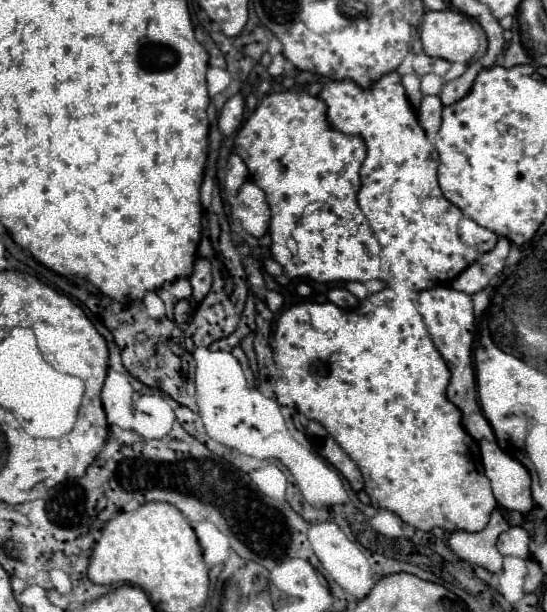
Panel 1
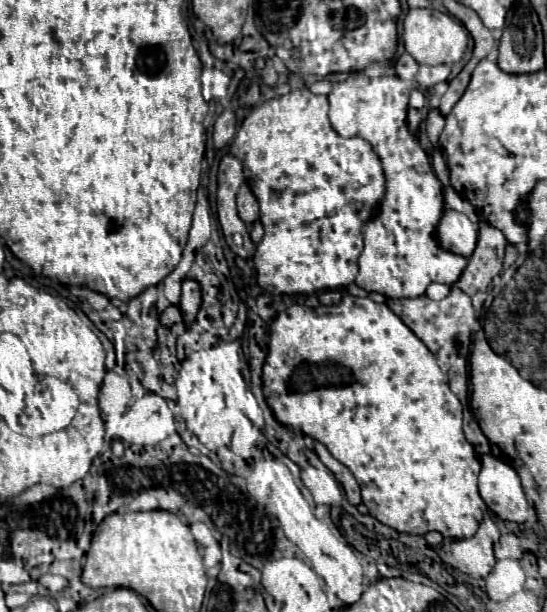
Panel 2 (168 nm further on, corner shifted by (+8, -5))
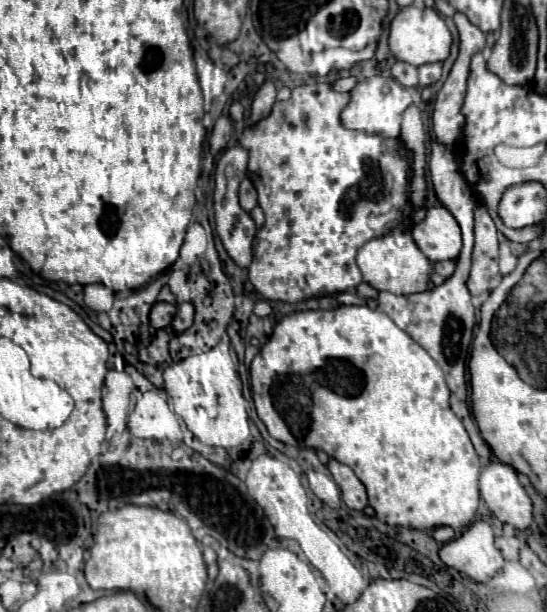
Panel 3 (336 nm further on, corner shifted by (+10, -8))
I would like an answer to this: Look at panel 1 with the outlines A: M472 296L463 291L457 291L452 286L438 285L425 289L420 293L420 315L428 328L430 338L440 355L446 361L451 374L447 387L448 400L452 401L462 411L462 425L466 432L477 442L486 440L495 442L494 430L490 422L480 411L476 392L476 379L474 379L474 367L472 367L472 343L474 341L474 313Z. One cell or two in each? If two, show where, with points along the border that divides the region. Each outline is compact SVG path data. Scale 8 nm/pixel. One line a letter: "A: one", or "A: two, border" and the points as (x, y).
A: one

